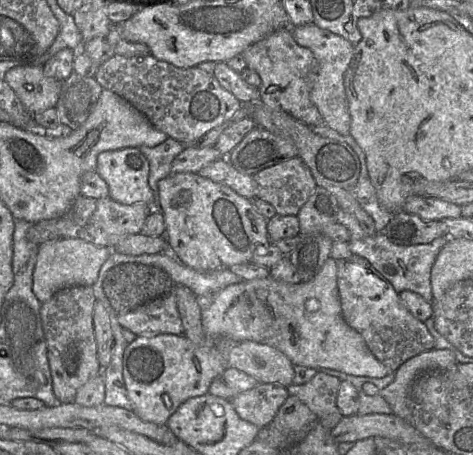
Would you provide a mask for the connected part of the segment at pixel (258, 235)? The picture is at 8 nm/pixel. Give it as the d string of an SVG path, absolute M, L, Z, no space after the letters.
M173 173L161 179L157 206L164 216L168 251L199 272L248 263L258 246L270 242L267 219L256 210L252 200L198 173Z

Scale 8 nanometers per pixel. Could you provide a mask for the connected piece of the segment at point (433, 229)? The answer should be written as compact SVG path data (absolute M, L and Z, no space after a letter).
M403 210L395 212L383 233L397 245L427 244L447 235L446 226L440 220L424 220L416 214Z

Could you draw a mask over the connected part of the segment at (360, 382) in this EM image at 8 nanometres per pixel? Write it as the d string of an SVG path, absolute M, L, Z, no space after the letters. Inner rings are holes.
M341 372L344 380L354 385L359 395L359 407L356 415L392 414L392 408L383 398L381 391L395 378L395 372L390 372L382 378L355 376Z

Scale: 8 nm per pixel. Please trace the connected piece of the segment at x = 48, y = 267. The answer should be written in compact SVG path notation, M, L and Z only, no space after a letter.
M79 238L54 239L40 245L33 274L33 292L36 298L43 304L64 287L92 287L98 280L102 265L114 251Z

